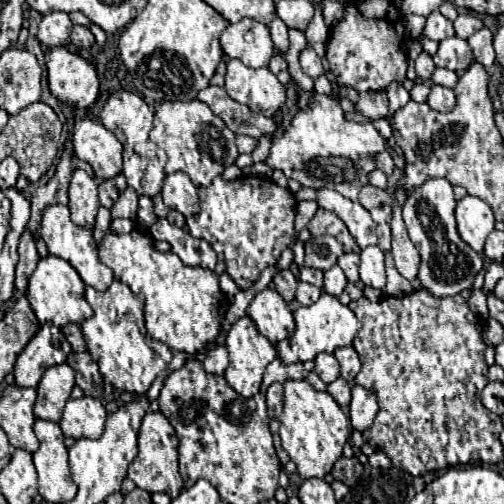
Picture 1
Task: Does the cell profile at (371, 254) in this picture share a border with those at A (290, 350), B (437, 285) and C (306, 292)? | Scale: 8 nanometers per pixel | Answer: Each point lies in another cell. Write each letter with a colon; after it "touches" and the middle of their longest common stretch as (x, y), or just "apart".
A: apart
B: apart
C: apart

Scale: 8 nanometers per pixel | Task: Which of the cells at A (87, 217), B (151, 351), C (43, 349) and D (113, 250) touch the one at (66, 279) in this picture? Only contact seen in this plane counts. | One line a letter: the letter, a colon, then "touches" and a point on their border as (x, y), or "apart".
A: apart
B: touches (88, 304)
C: touches (52, 324)
D: apart

